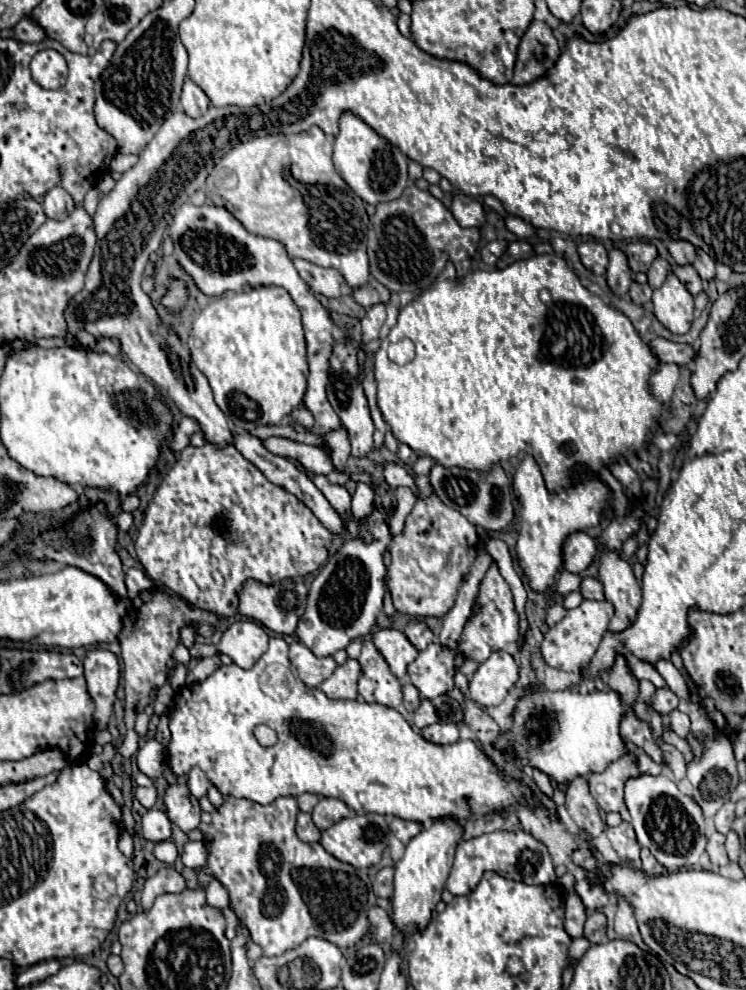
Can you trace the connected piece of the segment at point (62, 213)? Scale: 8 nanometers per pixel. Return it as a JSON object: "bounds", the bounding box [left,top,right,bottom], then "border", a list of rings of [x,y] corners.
{"bounds":[43,187,75,221],"border":[[[53,187],[45,195],[43,209],[45,209],[45,215],[49,219],[61,221],[61,219],[65,219],[75,209],[75,203],[73,203],[71,195],[67,195],[67,191],[63,191],[63,187]]]}

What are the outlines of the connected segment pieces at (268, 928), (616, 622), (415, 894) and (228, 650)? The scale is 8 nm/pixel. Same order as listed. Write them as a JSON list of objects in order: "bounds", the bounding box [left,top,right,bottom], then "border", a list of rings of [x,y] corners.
[{"bounds":[199,797,369,957],"border":[[[227,797],[215,813],[203,813],[199,829],[205,835],[209,849],[205,873],[213,875],[229,891],[231,909],[239,921],[253,935],[267,957],[283,955],[289,949],[299,947],[307,937],[327,939],[337,947],[353,947],[369,929],[367,919],[367,889],[359,879],[355,867],[329,855],[319,843],[303,843],[295,833],[297,821],[295,797],[279,797],[269,805],[259,805],[249,799]]]},{"bounds":[599,551,641,633],"border":[[[605,551],[599,565],[599,581],[605,587],[605,599],[613,603],[615,615],[609,623],[611,633],[625,631],[637,617],[641,605],[641,587],[633,575],[633,569],[619,553]]]},{"bounds":[393,817,463,933],"border":[[[453,817],[435,819],[431,827],[415,835],[403,857],[395,863],[395,893],[393,893],[393,923],[405,933],[413,933],[415,927],[425,927],[431,919],[431,911],[441,901],[441,891],[449,877],[455,847],[463,839],[463,825]]]},{"bounds":[217,621,267,669],"border":[[[235,621],[217,643],[217,651],[229,655],[235,665],[251,669],[255,661],[267,651],[267,633],[255,621]]]}]

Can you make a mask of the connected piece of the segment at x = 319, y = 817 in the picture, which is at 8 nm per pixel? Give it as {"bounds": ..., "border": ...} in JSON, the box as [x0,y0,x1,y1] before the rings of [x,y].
{"bounds":[311,797,351,831],"border":[[[323,797],[317,803],[317,807],[313,809],[313,813],[311,813],[313,823],[321,831],[327,829],[327,827],[331,827],[333,823],[341,821],[343,817],[349,817],[349,815],[351,815],[351,811],[349,811],[349,807],[341,799],[327,799],[327,797]]]}

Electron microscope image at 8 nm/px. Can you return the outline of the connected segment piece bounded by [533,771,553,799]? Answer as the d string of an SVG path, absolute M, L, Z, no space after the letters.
M535 771L535 773L533 773L533 779L535 779L535 783L537 783L539 791L551 799L551 797L553 797L553 787L551 787L549 777L547 777L547 775L543 775L541 771Z

